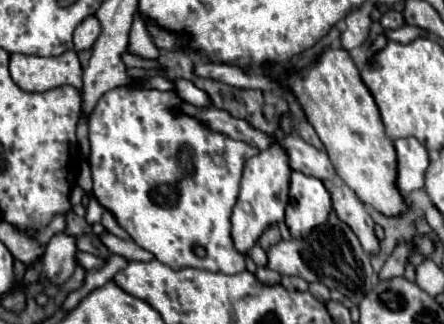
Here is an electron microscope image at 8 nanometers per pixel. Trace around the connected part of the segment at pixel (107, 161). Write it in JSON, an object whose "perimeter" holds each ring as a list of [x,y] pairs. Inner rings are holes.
{"perimeter":[[[121,87],[121,89],[113,89],[109,93],[103,93],[101,99],[95,105],[95,113],[89,115],[89,141],[91,141],[91,171],[93,171],[93,195],[95,199],[113,213],[113,217],[117,219],[119,225],[123,225],[123,229],[133,237],[133,241],[137,245],[141,245],[143,249],[151,251],[155,255],[155,259],[159,259],[161,263],[173,267],[173,269],[181,269],[181,267],[197,267],[197,269],[209,269],[209,271],[219,271],[219,273],[227,273],[233,275],[237,271],[245,269],[245,255],[241,255],[231,239],[231,211],[233,205],[237,201],[239,195],[239,181],[241,181],[241,171],[243,165],[249,157],[257,155],[259,151],[243,141],[233,141],[229,137],[221,137],[221,133],[205,133],[205,129],[201,129],[201,125],[197,125],[197,121],[189,121],[189,117],[185,117],[185,121],[177,121],[177,117],[173,117],[173,113],[169,113],[169,103],[177,103],[181,101],[177,97],[175,91],[149,91],[149,89],[135,89],[135,87]],[[199,245],[205,249],[205,257],[197,257],[193,247]]]}

